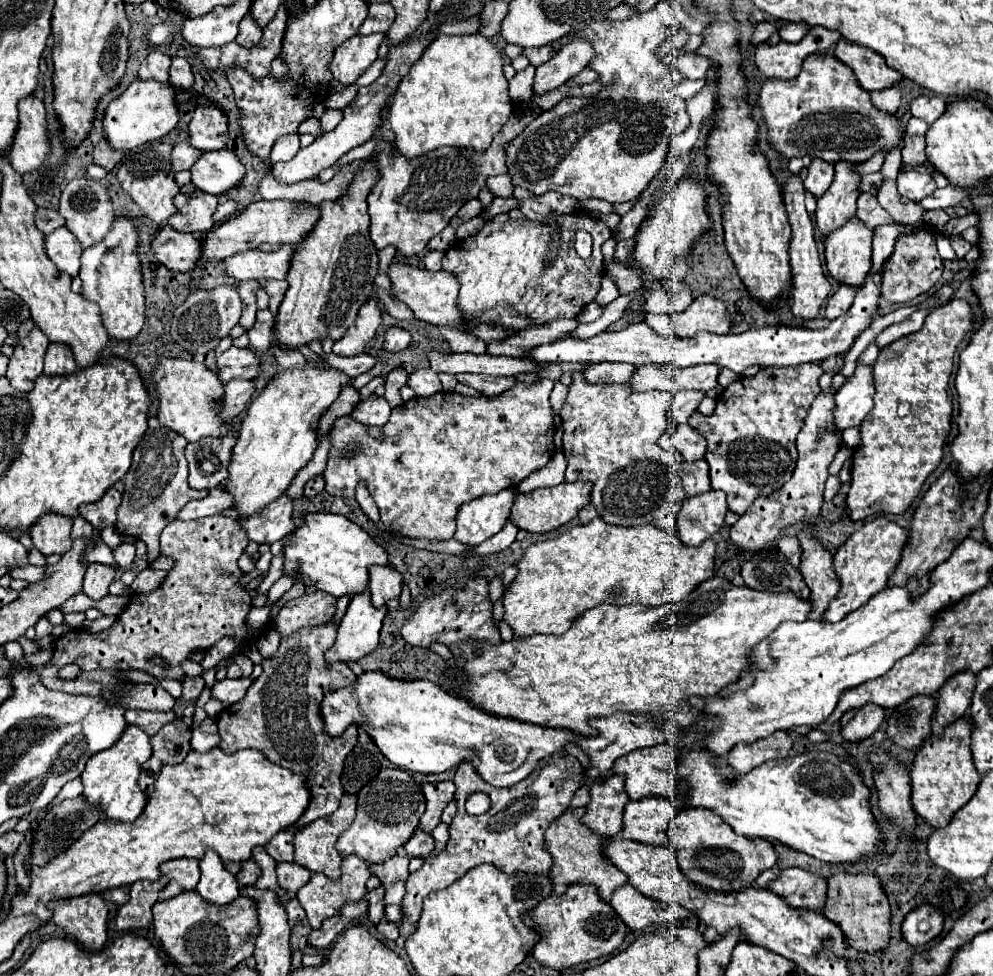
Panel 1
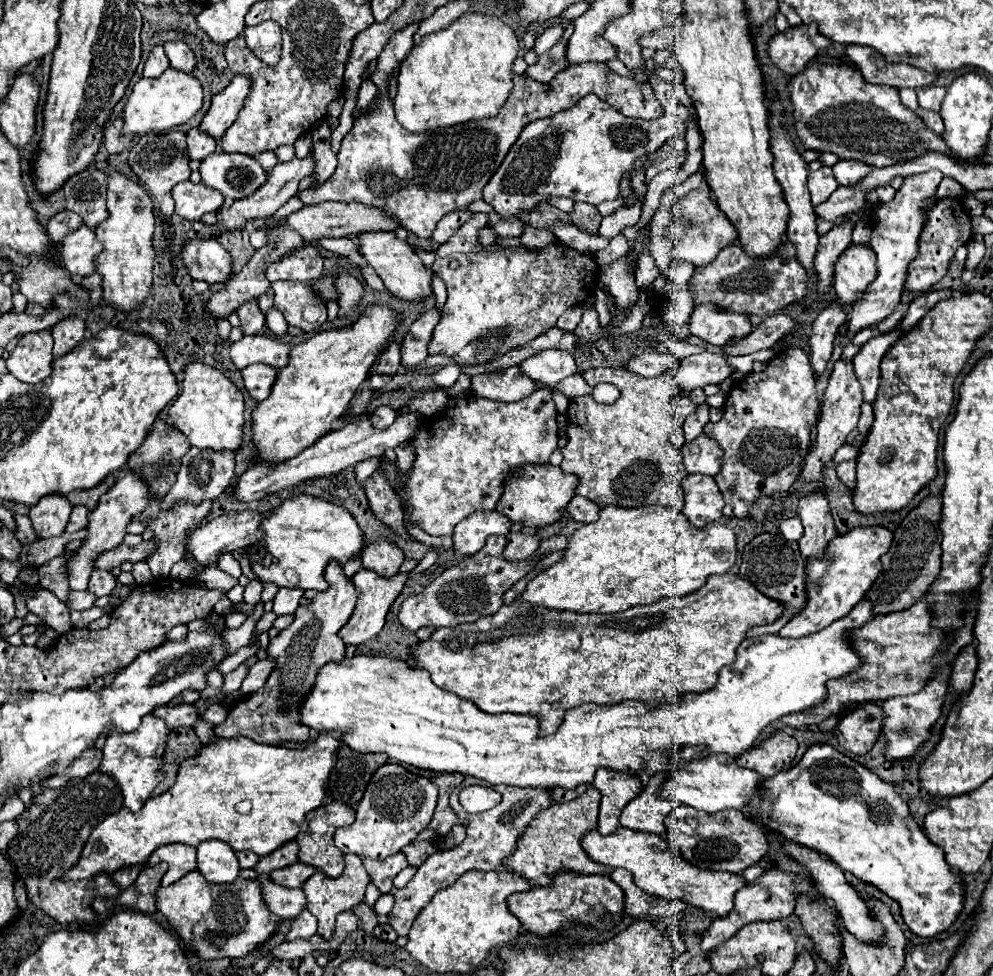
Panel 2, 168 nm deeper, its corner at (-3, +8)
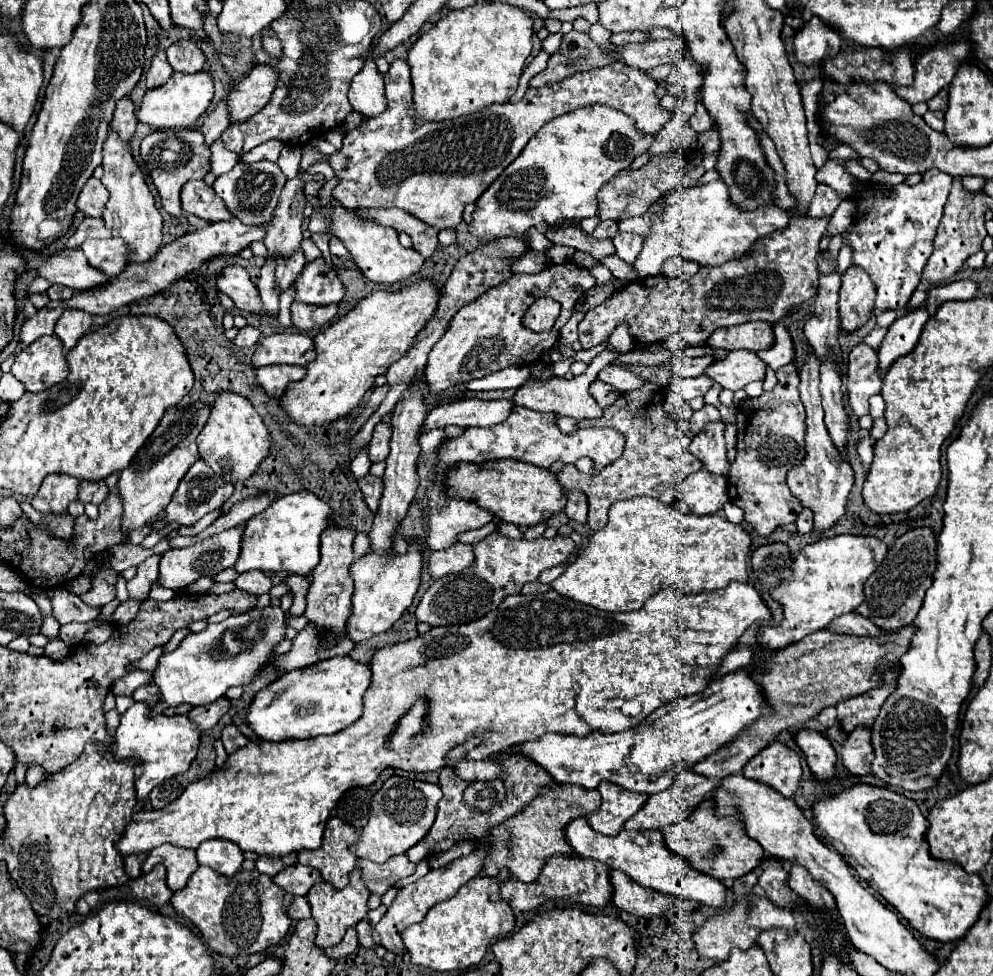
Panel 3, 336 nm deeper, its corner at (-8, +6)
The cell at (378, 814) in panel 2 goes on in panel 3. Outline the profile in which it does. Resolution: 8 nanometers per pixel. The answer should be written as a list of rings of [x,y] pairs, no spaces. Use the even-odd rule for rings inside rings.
[[[399,775],[389,777],[371,799],[371,813],[367,825],[361,829],[361,837],[349,849],[359,859],[369,859],[375,863],[385,863],[389,857],[407,853],[409,847],[419,843],[431,829],[437,813],[437,803],[443,797],[439,785],[413,781]]]

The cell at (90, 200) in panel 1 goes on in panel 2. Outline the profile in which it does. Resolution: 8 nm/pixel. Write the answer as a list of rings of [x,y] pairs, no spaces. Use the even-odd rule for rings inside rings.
[[[84,169],[70,177],[64,185],[66,209],[78,213],[84,225],[94,229],[108,219],[106,211],[106,173],[96,169]]]

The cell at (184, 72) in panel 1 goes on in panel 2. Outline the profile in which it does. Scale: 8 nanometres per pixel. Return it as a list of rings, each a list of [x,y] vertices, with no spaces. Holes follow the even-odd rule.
[[[168,41],[164,43],[164,51],[170,59],[170,67],[186,73],[192,73],[192,69],[196,67],[196,57],[184,41]]]

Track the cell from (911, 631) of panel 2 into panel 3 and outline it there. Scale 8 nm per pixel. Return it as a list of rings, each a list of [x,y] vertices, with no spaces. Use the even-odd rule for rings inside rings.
[[[909,625],[893,633],[859,637],[833,633],[825,629],[811,633],[805,639],[781,649],[777,655],[773,655],[767,667],[755,675],[755,679],[763,687],[765,697],[775,707],[775,713],[761,717],[729,747],[723,747],[715,755],[709,755],[703,761],[699,761],[693,767],[693,771],[709,779],[723,779],[725,775],[739,773],[745,767],[745,763],[753,759],[761,749],[765,749],[783,729],[799,729],[809,719],[817,717],[823,709],[833,707],[845,699],[863,695],[873,687],[885,685],[887,671],[899,675],[901,671],[899,659],[903,653],[909,651],[915,631],[917,631],[915,625]]]

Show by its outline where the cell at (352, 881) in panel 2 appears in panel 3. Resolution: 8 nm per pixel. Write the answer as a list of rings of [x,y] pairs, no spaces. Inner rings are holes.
[[[357,867],[351,871],[351,881],[345,889],[335,889],[333,885],[329,885],[327,881],[317,881],[311,891],[307,893],[311,911],[313,911],[313,919],[317,921],[317,937],[315,937],[315,945],[319,945],[321,949],[325,947],[333,947],[337,945],[347,927],[357,925],[361,919],[367,917],[367,899],[369,899],[369,889],[365,887],[365,883],[361,883],[361,871],[357,871]]]

